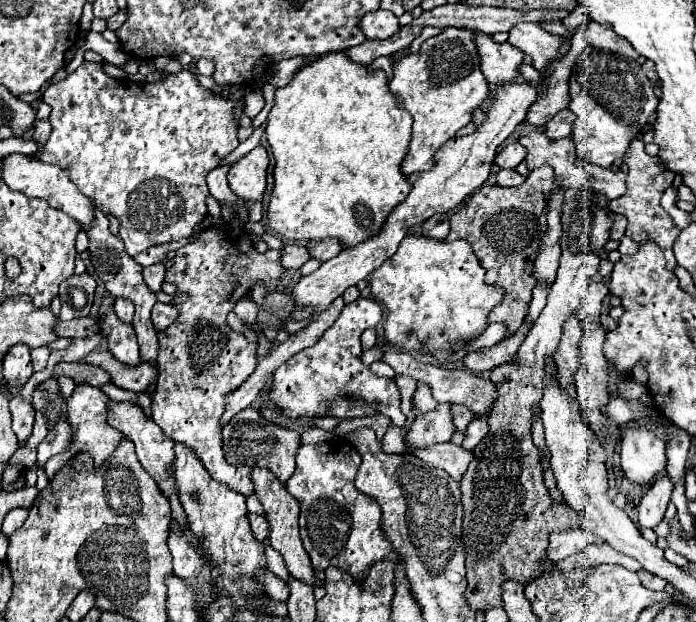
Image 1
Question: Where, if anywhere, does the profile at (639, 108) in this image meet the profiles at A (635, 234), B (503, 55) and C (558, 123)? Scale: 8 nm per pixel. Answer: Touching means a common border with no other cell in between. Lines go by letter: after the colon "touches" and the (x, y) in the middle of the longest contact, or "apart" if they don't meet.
A: touches (629, 147)
B: apart
C: touches (573, 120)

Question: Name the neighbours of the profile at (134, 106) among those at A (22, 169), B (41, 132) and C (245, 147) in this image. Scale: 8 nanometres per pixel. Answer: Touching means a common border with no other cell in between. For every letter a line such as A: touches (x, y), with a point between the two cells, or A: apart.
A: touches (70, 179)
B: touches (48, 137)
C: touches (230, 152)

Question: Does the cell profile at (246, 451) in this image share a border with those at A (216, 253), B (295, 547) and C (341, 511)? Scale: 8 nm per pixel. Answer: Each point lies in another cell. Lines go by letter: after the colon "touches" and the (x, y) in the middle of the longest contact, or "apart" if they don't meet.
A: touches (223, 452)
B: touches (270, 471)
C: touches (295, 463)

